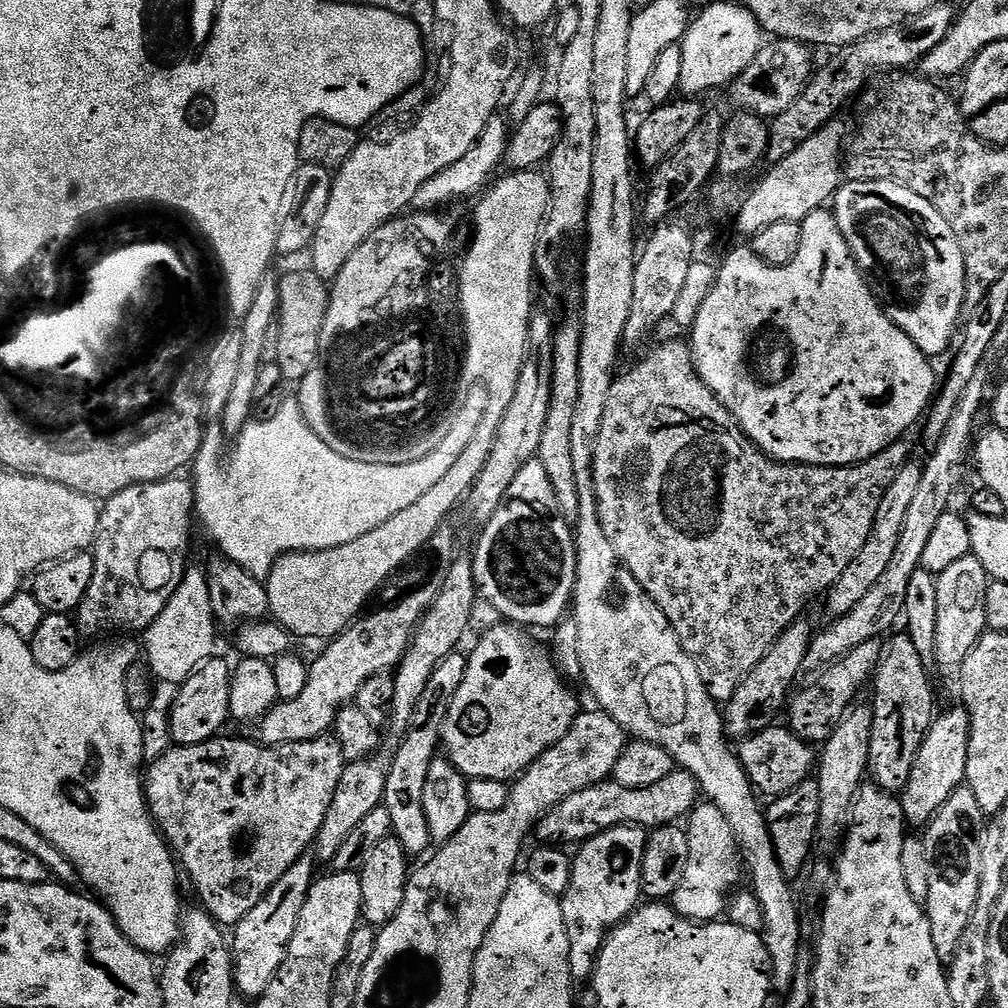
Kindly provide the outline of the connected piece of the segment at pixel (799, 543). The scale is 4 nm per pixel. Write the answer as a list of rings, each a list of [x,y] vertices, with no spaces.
[[[668,340],[665,344],[660,344],[633,372],[628,372],[621,375],[610,386],[610,394],[606,394],[606,411],[602,413],[602,430],[598,430],[598,446],[594,446],[594,466],[592,473],[594,474],[594,486],[596,487],[596,501],[598,502],[598,514],[602,522],[602,530],[606,530],[606,538],[610,538],[610,542],[614,546],[614,550],[618,554],[620,563],[628,569],[628,573],[639,582],[642,590],[649,596],[650,599],[662,610],[662,614],[666,614],[666,618],[670,622],[670,626],[678,634],[682,650],[686,650],[686,654],[698,666],[698,670],[702,673],[702,682],[706,686],[706,690],[712,696],[712,699],[717,702],[727,702],[730,698],[734,698],[734,690],[738,690],[738,686],[742,682],[742,678],[746,678],[746,674],[750,674],[750,670],[754,670],[754,666],[758,666],[758,662],[762,662],[762,658],[768,651],[771,650],[774,641],[788,629],[791,624],[797,623],[801,619],[800,616],[804,612],[804,607],[811,602],[815,596],[823,597],[829,588],[833,588],[838,582],[838,578],[842,578],[842,573],[846,571],[846,566],[850,566],[850,562],[854,562],[854,558],[858,554],[858,550],[862,550],[862,546],[866,546],[866,538],[870,538],[870,534],[874,530],[874,518],[878,514],[878,505],[882,503],[882,498],[886,494],[886,490],[890,490],[890,482],[894,482],[894,478],[898,478],[898,474],[904,465],[909,463],[908,448],[904,442],[897,442],[886,450],[882,450],[877,456],[871,456],[868,460],[863,460],[861,464],[845,464],[842,468],[824,468],[821,464],[781,464],[765,454],[759,446],[752,441],[747,433],[740,429],[740,423],[730,414],[730,410],[726,410],[724,401],[719,400],[715,394],[706,386],[706,382],[696,373],[696,363],[692,360],[692,349],[687,343],[684,344],[680,340]]]

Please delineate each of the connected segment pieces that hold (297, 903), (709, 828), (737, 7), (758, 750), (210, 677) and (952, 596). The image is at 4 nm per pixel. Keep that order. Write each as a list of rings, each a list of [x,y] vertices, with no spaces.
[[[305,854],[294,862],[270,886],[270,890],[242,918],[234,925],[233,936],[230,936],[230,951],[232,953],[232,974],[234,988],[240,996],[249,1002],[260,999],[260,995],[270,986],[270,982],[278,974],[282,962],[288,953],[290,938],[294,938],[294,926],[298,926],[298,914],[302,914],[302,905],[306,903],[306,894],[310,890],[313,880],[317,879],[317,861],[311,855]]]
[[[700,802],[687,817],[686,831],[690,842],[690,858],[686,858],[686,874],[682,874],[678,890],[670,897],[671,907],[680,916],[690,920],[719,921],[729,907],[730,893],[737,887],[735,884],[740,880],[740,872],[742,876],[740,850],[732,827],[722,810],[718,810],[710,802]]]
[[[738,2],[732,4],[709,3],[708,7],[699,9],[695,13],[694,19],[689,23],[686,34],[679,46],[682,50],[682,78],[680,79],[679,91],[688,98],[703,97],[703,92],[712,92],[715,88],[727,89],[732,81],[738,79],[742,70],[758,58],[761,48],[766,43],[766,33],[760,27],[759,22]]]
[[[769,726],[763,728],[760,732],[753,732],[751,736],[747,736],[745,740],[739,741],[738,755],[740,764],[746,770],[748,781],[751,782],[753,788],[757,793],[768,795],[768,798],[775,798],[777,796],[785,796],[790,790],[794,790],[794,786],[798,786],[803,780],[809,779],[813,775],[814,769],[818,764],[818,756],[814,751],[812,753],[813,745],[806,740],[799,740],[799,738],[792,733],[792,729],[787,726]]]
[[[213,658],[207,660],[196,669],[196,673],[185,680],[175,689],[176,697],[172,700],[172,713],[168,716],[168,732],[172,735],[171,743],[179,746],[182,744],[201,744],[207,740],[217,739],[224,728],[224,723],[230,720],[232,711],[232,668],[224,660]]]
[[[967,555],[951,563],[946,570],[936,576],[938,586],[938,630],[934,634],[935,663],[944,668],[959,670],[966,662],[966,654],[974,650],[980,637],[984,635],[986,622],[986,590],[990,577],[982,562],[974,555]]]

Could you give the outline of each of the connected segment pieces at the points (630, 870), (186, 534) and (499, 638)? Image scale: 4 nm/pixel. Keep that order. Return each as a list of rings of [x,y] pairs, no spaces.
[[[624,824],[621,828],[611,828],[579,845],[580,853],[571,857],[572,873],[569,885],[559,897],[562,906],[562,922],[566,922],[566,938],[570,942],[570,974],[573,981],[587,981],[596,968],[596,959],[602,950],[608,933],[614,931],[622,921],[636,911],[642,900],[642,854],[646,850],[648,832],[645,829]]]
[[[173,478],[170,480],[150,482],[149,484],[135,484],[126,490],[122,490],[118,494],[114,494],[110,499],[103,501],[100,510],[100,521],[98,522],[98,534],[96,535],[94,545],[94,555],[96,558],[94,579],[90,581],[90,590],[86,590],[86,598],[82,598],[78,615],[75,617],[76,627],[80,629],[85,637],[96,636],[92,638],[100,638],[105,634],[143,633],[145,628],[152,625],[154,618],[158,618],[158,614],[162,614],[162,610],[166,606],[166,602],[170,602],[174,590],[178,590],[178,586],[182,582],[184,573],[190,564],[190,561],[188,561],[188,543],[192,540],[192,520],[194,521],[194,509],[196,507],[196,489],[193,481],[191,479],[184,479],[185,478]]]
[[[499,623],[481,635],[476,650],[467,653],[465,676],[458,686],[458,694],[451,696],[450,710],[444,719],[442,748],[463,776],[474,780],[494,778],[508,782],[527,770],[543,752],[550,750],[550,746],[557,744],[572,729],[582,705],[564,685],[565,677],[545,645],[543,648],[535,644],[527,636],[527,631],[511,623]]]

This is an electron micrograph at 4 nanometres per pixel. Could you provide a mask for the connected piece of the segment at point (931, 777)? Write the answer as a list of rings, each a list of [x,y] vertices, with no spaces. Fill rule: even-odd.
[[[956,706],[949,712],[941,711],[933,719],[930,730],[924,736],[922,746],[918,750],[918,758],[914,758],[914,770],[910,770],[910,782],[906,782],[903,792],[899,793],[898,799],[904,811],[905,821],[912,824],[916,830],[923,829],[946,806],[946,798],[954,794],[966,781],[966,754],[970,750],[970,718],[963,706]]]

